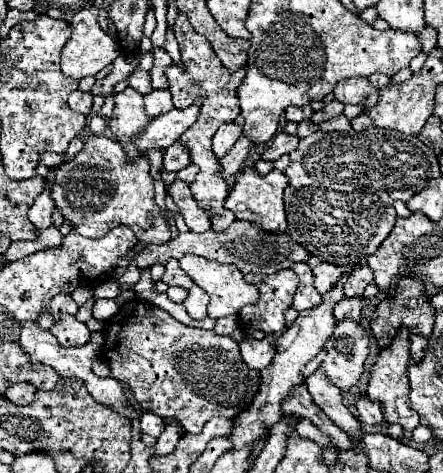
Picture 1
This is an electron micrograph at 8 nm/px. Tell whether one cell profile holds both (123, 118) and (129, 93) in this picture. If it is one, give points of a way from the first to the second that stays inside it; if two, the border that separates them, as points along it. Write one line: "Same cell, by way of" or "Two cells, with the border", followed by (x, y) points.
Same cell, by way of (128, 106)

